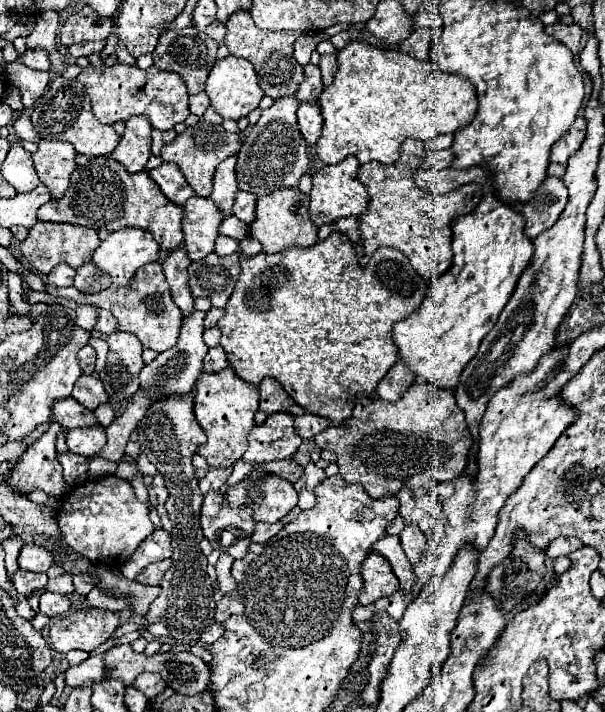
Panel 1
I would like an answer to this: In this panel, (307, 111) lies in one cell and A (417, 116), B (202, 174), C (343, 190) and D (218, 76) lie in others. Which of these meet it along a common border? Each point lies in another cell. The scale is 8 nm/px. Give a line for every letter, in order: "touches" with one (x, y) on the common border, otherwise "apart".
A: touches (322, 123)
B: apart
C: apart
D: apart

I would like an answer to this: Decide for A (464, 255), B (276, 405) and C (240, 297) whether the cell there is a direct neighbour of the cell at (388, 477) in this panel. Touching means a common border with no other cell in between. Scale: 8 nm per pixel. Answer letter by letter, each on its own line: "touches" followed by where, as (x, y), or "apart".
A: touches (443, 388)
B: apart
C: touches (353, 408)

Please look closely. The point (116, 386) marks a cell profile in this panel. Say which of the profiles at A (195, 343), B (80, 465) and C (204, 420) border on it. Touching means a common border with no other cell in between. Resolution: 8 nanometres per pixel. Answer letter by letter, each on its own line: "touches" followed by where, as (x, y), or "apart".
A: touches (139, 378)
B: apart
C: apart

